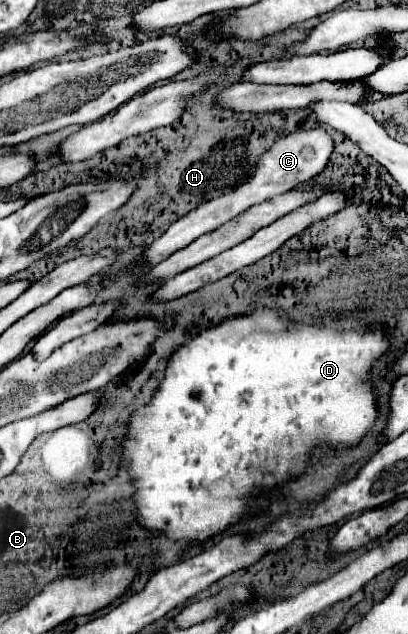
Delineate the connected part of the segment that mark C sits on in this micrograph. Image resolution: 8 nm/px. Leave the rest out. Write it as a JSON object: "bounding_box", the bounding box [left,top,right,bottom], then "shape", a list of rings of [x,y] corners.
{"bounding_box":[142,128,334,266],"shape":[[[314,128],[314,130],[302,130],[302,132],[292,132],[284,138],[280,138],[278,142],[272,144],[272,148],[266,152],[266,156],[262,156],[258,160],[258,168],[256,174],[240,188],[236,188],[234,192],[214,198],[202,206],[198,206],[196,210],[192,210],[188,216],[184,216],[182,220],[176,220],[156,242],[152,242],[144,252],[142,252],[142,262],[146,266],[156,266],[158,262],[166,260],[170,254],[186,248],[190,242],[194,242],[198,236],[208,234],[212,230],[216,230],[218,226],[222,226],[224,222],[236,218],[240,212],[244,212],[246,208],[268,200],[270,196],[278,196],[282,192],[288,192],[290,188],[298,186],[304,180],[314,178],[316,174],[322,172],[322,168],[326,166],[330,154],[334,150],[334,142],[332,138],[322,130],[322,128]]]}

